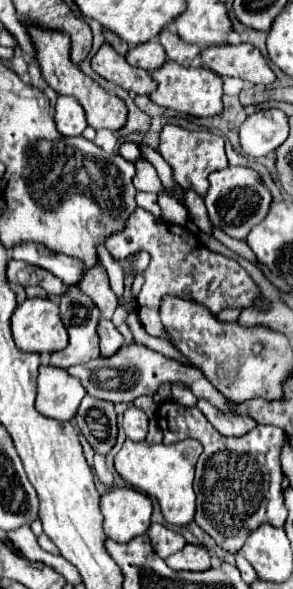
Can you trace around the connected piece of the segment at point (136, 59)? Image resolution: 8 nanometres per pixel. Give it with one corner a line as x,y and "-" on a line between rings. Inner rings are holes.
157,38
151,40
151,42
145,42
145,44
139,44
139,46
131,48
125,58
127,58
129,64
133,64
137,68
143,68
147,72
159,70
167,62
167,54
165,54
163,46
157,42

